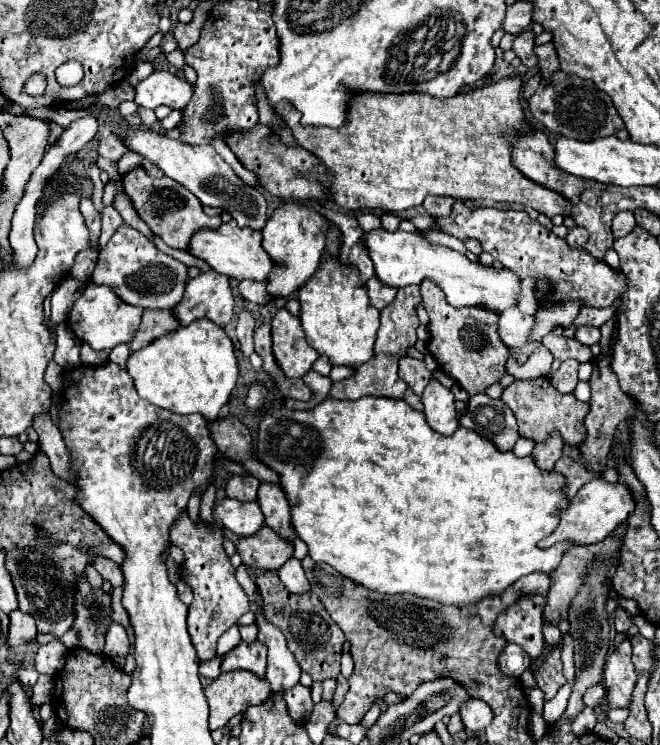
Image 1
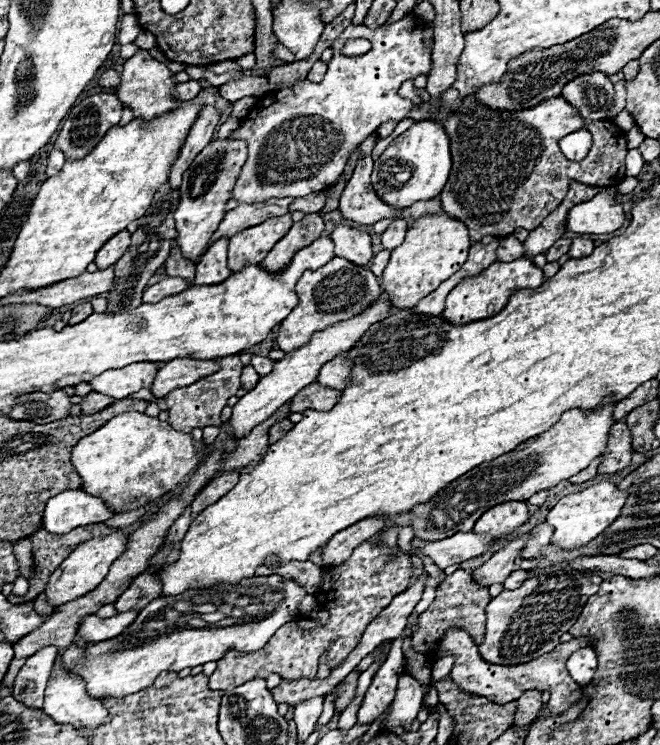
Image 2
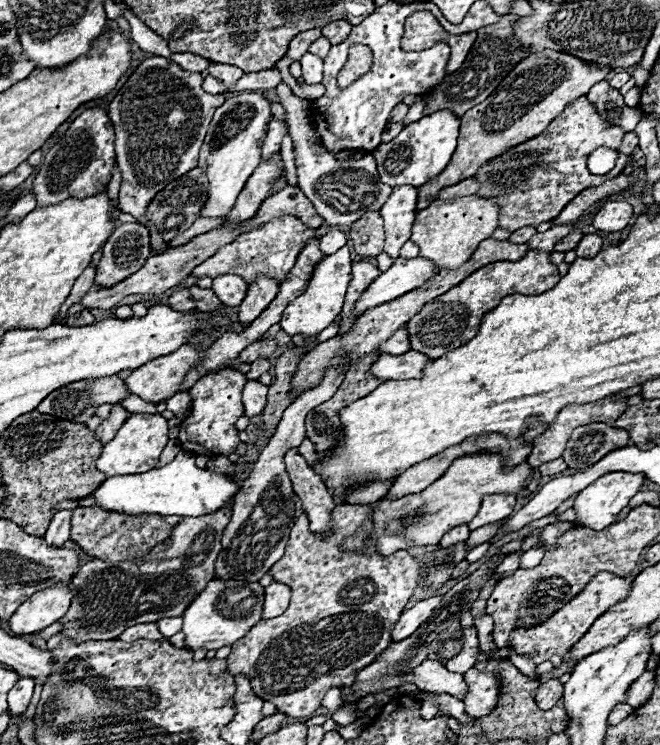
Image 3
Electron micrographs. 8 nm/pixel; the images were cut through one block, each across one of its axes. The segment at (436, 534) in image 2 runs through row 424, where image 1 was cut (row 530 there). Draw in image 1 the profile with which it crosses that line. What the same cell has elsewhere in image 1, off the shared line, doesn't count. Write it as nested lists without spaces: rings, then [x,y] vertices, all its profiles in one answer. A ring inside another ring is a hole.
[[[602,478],[590,480],[586,482],[576,496],[572,496],[568,500],[568,506],[560,510],[560,524],[558,528],[544,540],[538,542],[538,548],[548,548],[556,542],[572,542],[576,546],[588,546],[588,544],[596,544],[602,542],[606,536],[610,536],[610,532],[628,520],[630,512],[634,510],[634,500],[630,500],[630,492],[626,492],[626,488],[622,488],[622,484],[610,484],[604,482]]]

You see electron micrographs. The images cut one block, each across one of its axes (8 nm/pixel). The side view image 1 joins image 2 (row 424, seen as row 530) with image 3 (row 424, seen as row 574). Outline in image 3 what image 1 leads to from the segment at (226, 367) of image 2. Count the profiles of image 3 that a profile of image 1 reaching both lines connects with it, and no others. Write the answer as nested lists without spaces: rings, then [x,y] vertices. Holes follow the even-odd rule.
[[[226,368],[226,370],[206,374],[188,390],[188,394],[192,396],[192,408],[188,418],[182,422],[178,434],[178,440],[184,450],[200,456],[222,456],[222,454],[236,452],[240,444],[236,420],[244,416],[244,406],[240,398],[244,384],[246,378],[242,372]]]

